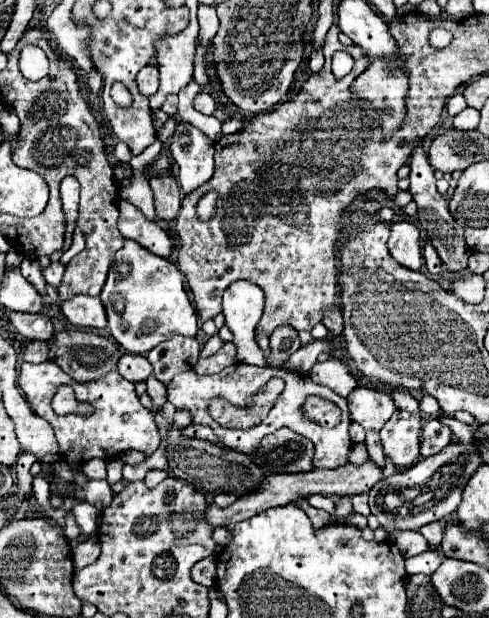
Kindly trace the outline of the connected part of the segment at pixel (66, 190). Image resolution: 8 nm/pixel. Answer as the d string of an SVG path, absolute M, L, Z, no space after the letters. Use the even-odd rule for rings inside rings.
M66 177L60 185L60 196L62 208L66 219L66 233L64 244L60 251L56 251L50 256L52 261L57 261L62 254L72 245L74 230L76 229L76 219L78 219L80 184L74 177Z

